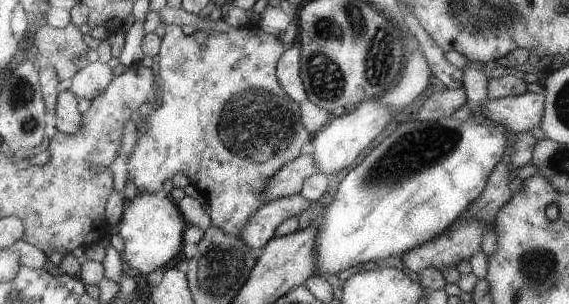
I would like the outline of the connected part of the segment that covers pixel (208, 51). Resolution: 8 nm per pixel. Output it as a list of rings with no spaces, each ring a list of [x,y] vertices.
[[[250,23],[248,27],[240,27],[240,29],[230,29],[228,33],[218,33],[218,31],[194,31],[192,35],[186,35],[182,31],[182,27],[178,25],[164,25],[164,37],[160,43],[160,95],[162,95],[162,105],[156,107],[152,111],[152,115],[146,117],[146,127],[148,131],[140,135],[140,139],[136,141],[134,153],[128,159],[128,179],[134,181],[134,185],[142,191],[142,193],[162,193],[162,185],[166,179],[172,179],[178,171],[182,171],[184,175],[188,175],[190,183],[204,193],[208,205],[212,207],[208,213],[212,217],[214,227],[224,229],[228,235],[242,235],[242,231],[252,223],[252,217],[266,205],[264,201],[264,193],[268,191],[268,183],[272,183],[272,179],[280,173],[280,169],[284,169],[286,163],[292,163],[296,159],[300,159],[304,153],[308,153],[308,147],[314,139],[314,135],[306,129],[304,125],[304,111],[302,111],[302,103],[294,101],[292,95],[288,95],[288,91],[284,89],[280,75],[278,75],[278,67],[280,67],[280,59],[282,55],[288,51],[288,47],[282,43],[282,35],[270,35],[264,29],[260,29],[258,23]]]

